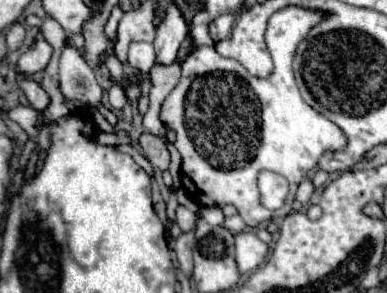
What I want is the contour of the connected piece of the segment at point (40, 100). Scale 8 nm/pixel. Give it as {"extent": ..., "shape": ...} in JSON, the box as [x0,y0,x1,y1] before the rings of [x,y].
{"extent":[16,73,50,111],"shape":[[[18,73],[16,77],[18,77],[18,85],[20,85],[20,89],[24,91],[24,95],[28,97],[30,105],[32,105],[34,109],[38,109],[38,111],[44,111],[44,109],[48,107],[48,103],[50,103],[50,97],[46,95],[46,91],[44,91],[36,81],[32,81],[28,75]]]}

